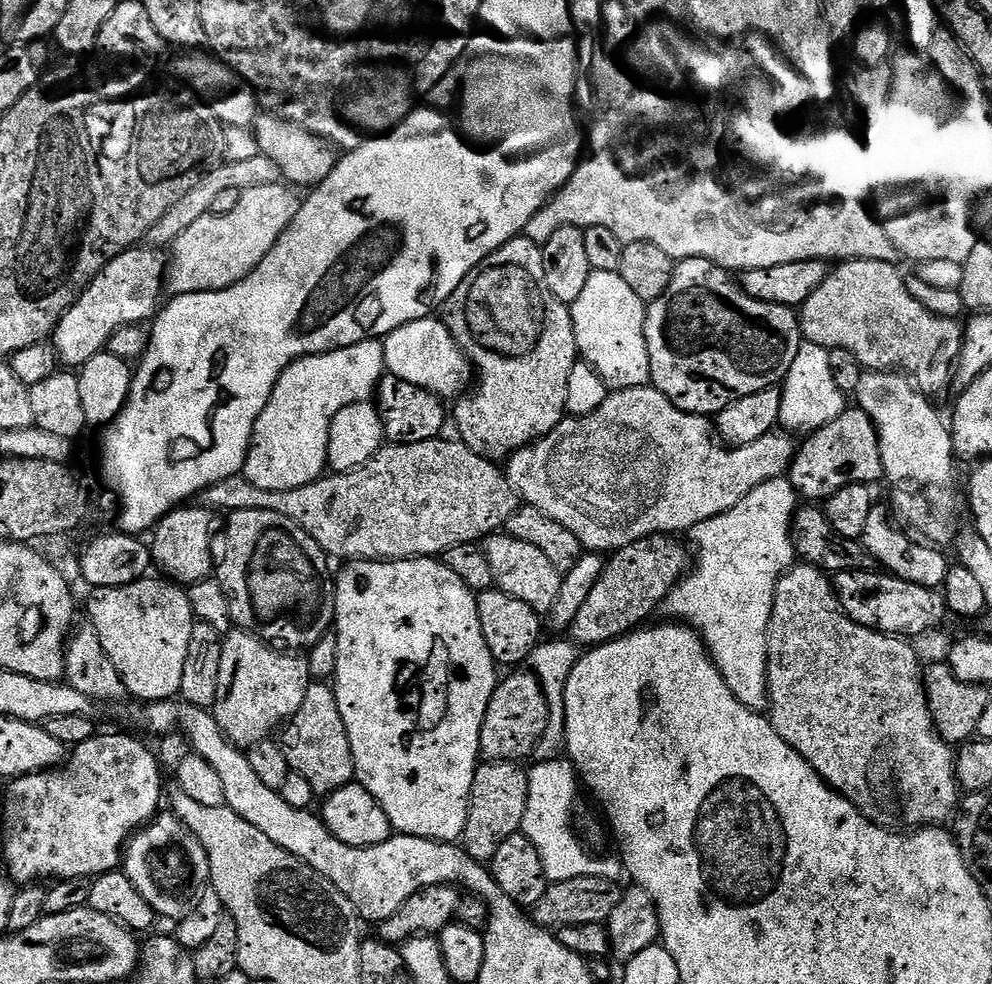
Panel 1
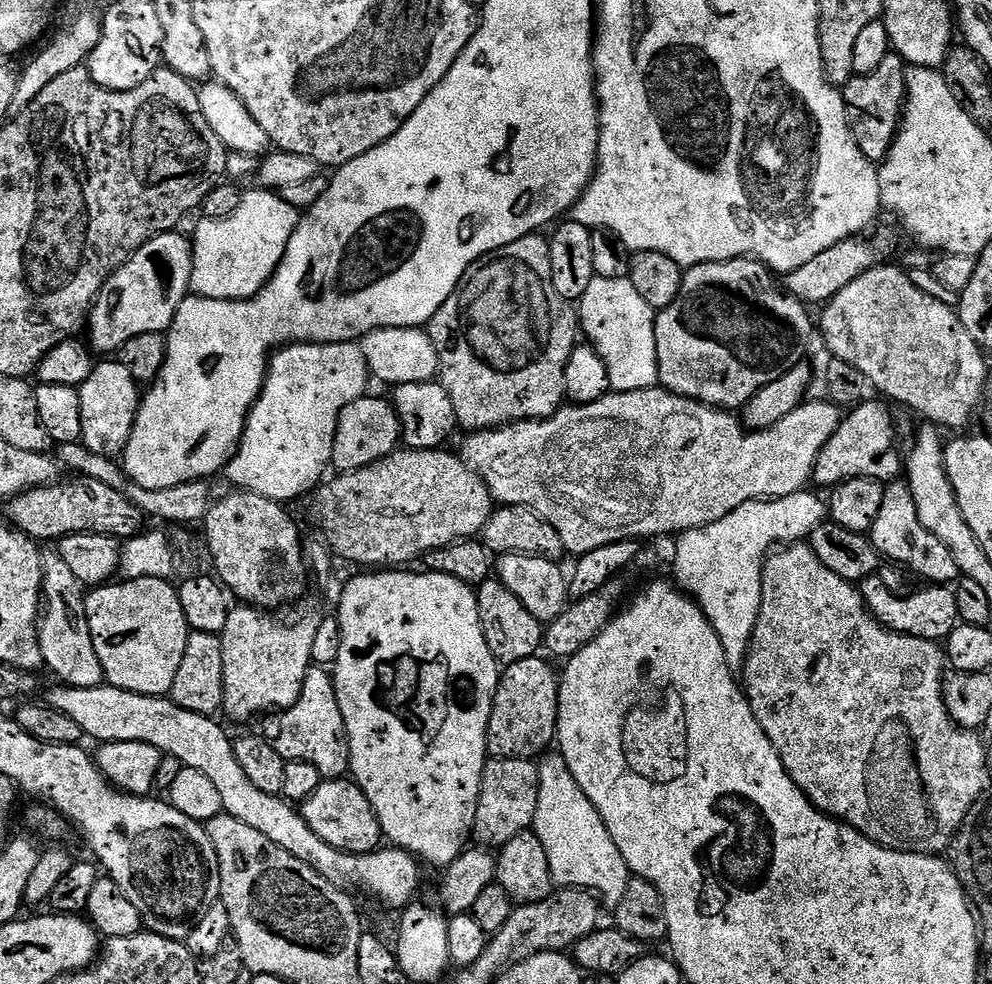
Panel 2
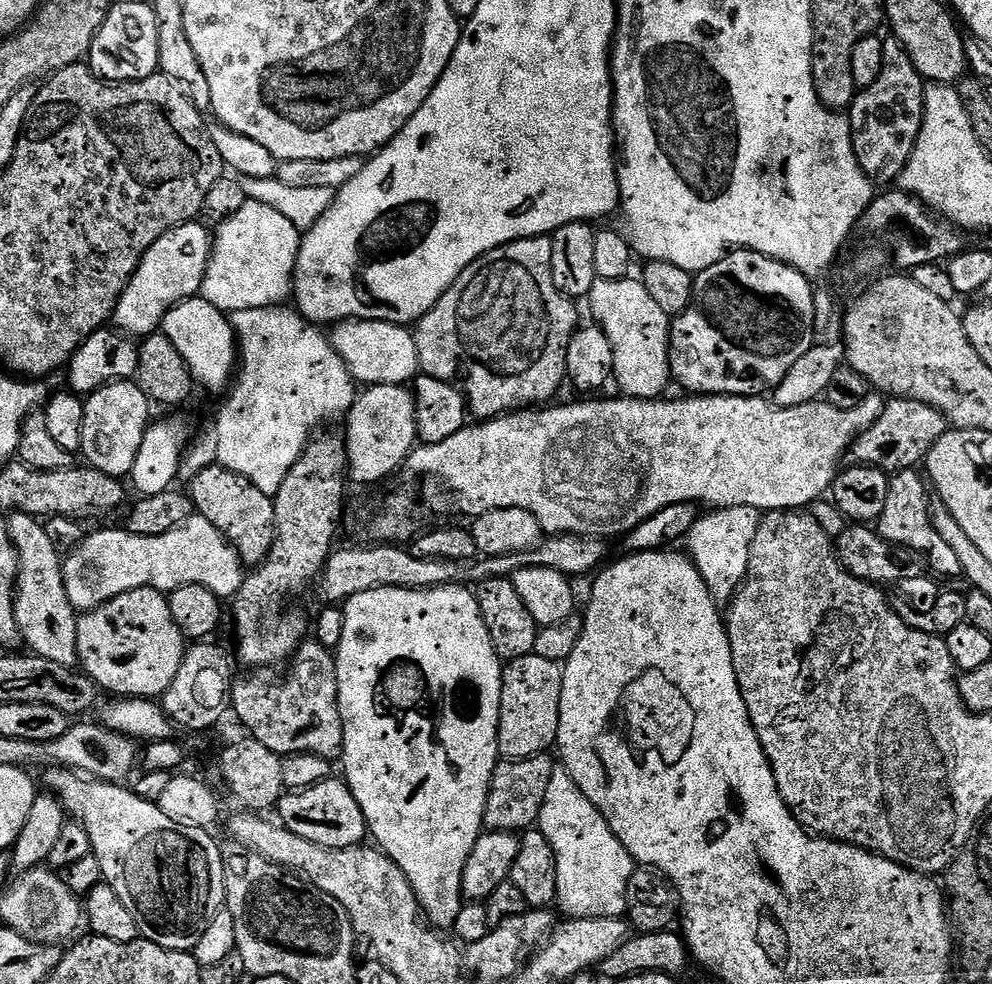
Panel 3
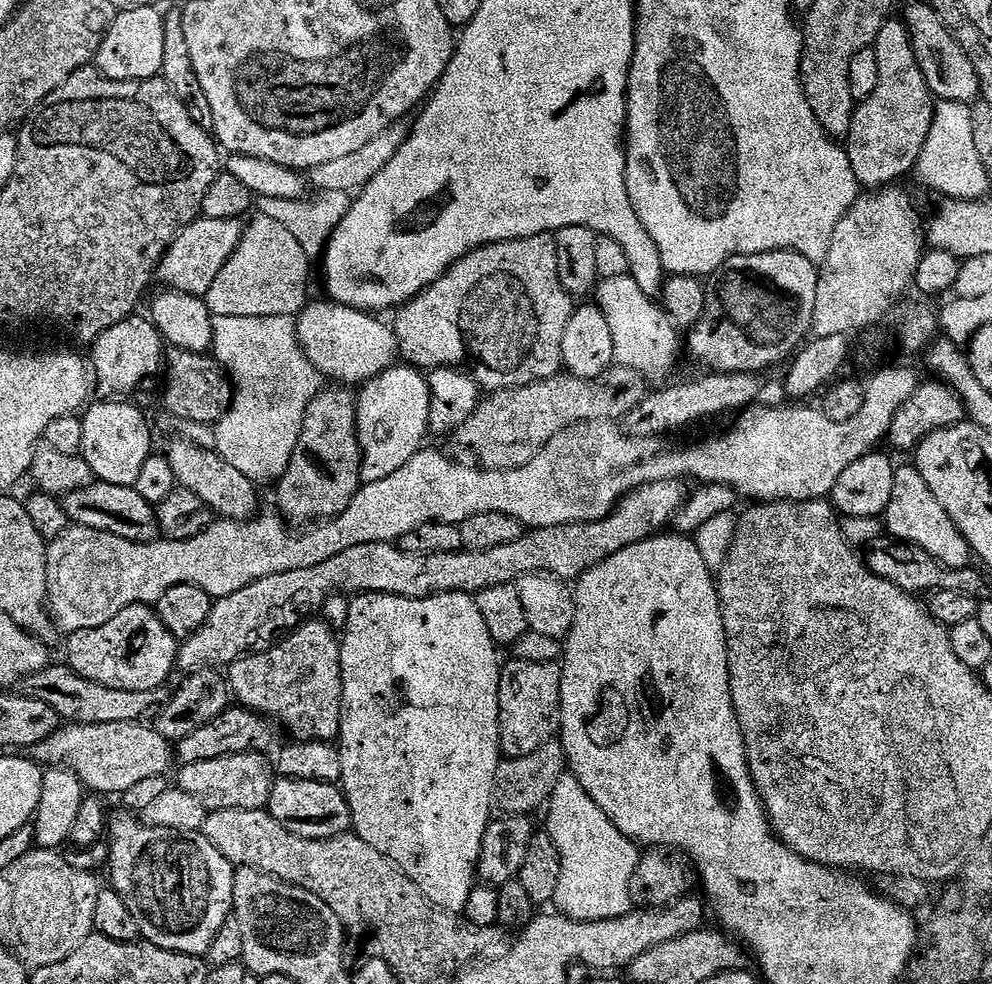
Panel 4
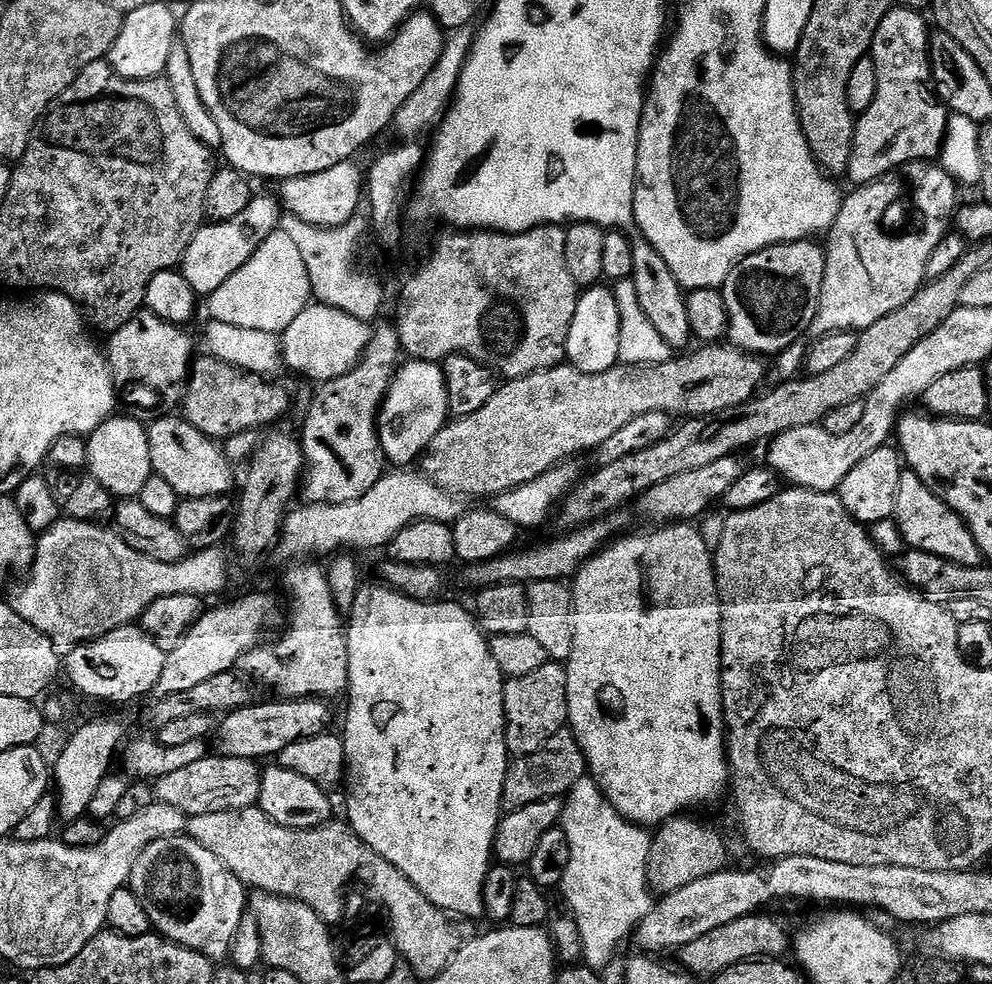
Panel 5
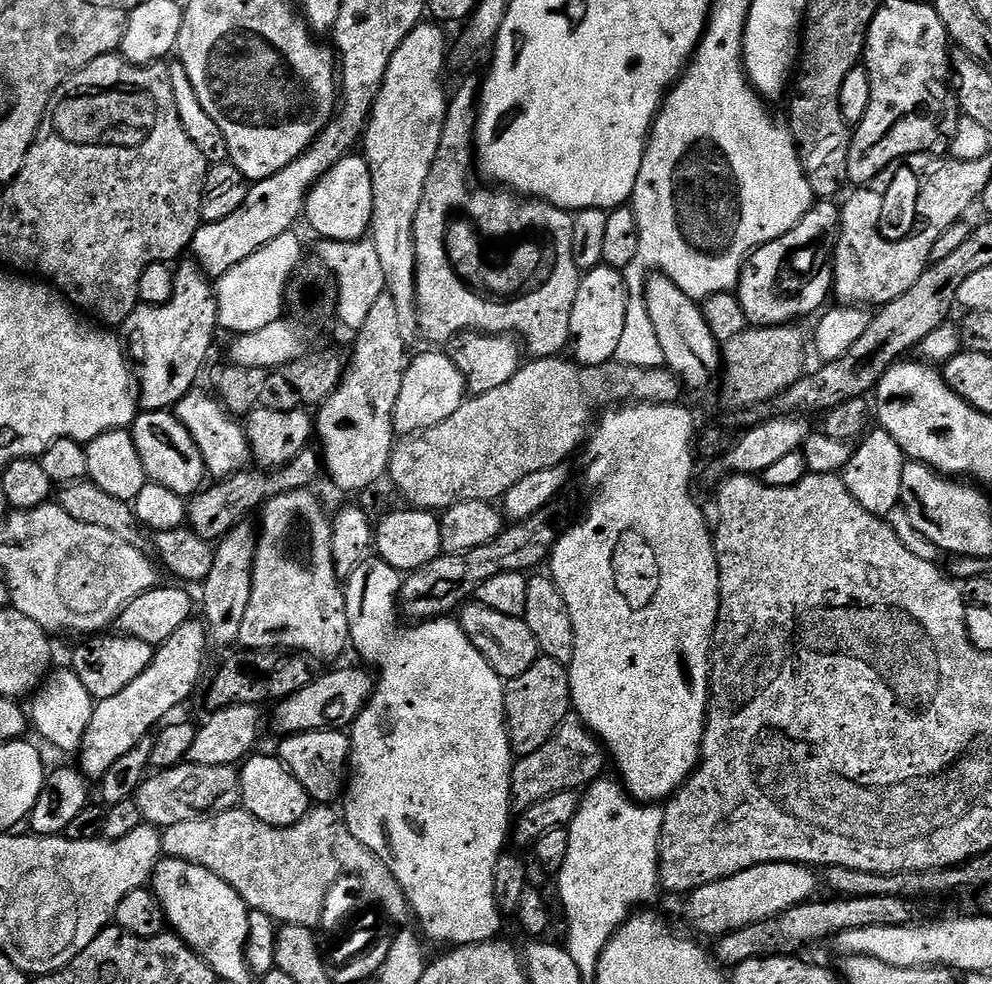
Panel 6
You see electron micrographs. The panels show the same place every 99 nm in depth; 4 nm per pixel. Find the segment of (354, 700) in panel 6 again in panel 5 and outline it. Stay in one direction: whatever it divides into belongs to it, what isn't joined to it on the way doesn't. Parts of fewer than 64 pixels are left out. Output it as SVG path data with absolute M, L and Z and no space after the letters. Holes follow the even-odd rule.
M315 696L299 698L271 698L263 704L257 702L242 706L233 712L223 713L220 733L216 736L215 751L230 758L246 758L264 762L267 756L279 757L286 746L300 742L302 738L314 738L329 731L332 708L327 699Z

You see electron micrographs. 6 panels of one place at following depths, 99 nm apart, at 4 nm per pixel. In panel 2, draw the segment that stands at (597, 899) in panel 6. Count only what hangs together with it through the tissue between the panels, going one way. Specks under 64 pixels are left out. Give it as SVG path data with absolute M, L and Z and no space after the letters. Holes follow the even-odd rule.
M548 754L538 764L538 810L534 810L534 822L531 831L538 834L542 846L546 850L546 858L550 861L550 874L553 885L561 888L582 888L595 894L609 909L615 910L618 902L622 902L622 894L626 894L626 886L630 873L622 854L618 854L618 846L614 846L614 838L610 838L610 830L606 830L606 822L594 810L594 802L582 794L582 786L574 782L574 774L570 774L570 766L566 766L566 758L559 754Z

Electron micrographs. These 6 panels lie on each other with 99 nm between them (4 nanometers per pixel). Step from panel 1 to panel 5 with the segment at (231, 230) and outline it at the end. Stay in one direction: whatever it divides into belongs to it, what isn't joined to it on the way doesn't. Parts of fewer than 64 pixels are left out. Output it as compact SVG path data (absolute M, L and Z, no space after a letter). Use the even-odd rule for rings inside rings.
M277 230L268 235L266 242L258 246L255 254L238 271L230 274L230 278L226 278L226 282L222 282L222 286L218 286L212 296L207 297L207 315L218 322L230 322L232 326L283 334L290 322L294 322L294 318L302 314L302 310L308 307L312 299L310 277L306 272L305 263L302 262L301 251L288 234Z

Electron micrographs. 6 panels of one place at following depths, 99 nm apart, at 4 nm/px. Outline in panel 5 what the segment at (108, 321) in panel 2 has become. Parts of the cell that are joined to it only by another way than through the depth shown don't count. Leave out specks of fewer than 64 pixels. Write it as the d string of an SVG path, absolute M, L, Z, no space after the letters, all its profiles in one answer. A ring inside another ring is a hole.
M253 195L250 206L238 214L238 218L208 222L201 226L194 234L190 246L184 252L182 271L186 282L195 290L197 297L207 298L230 278L230 274L247 262L252 255L266 242L270 233L277 231L281 223L282 208L277 197Z

